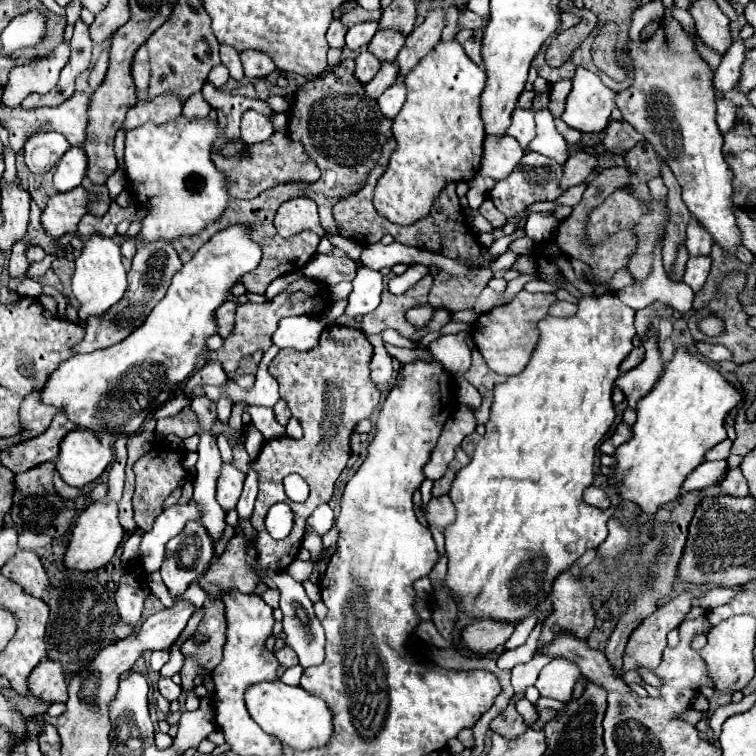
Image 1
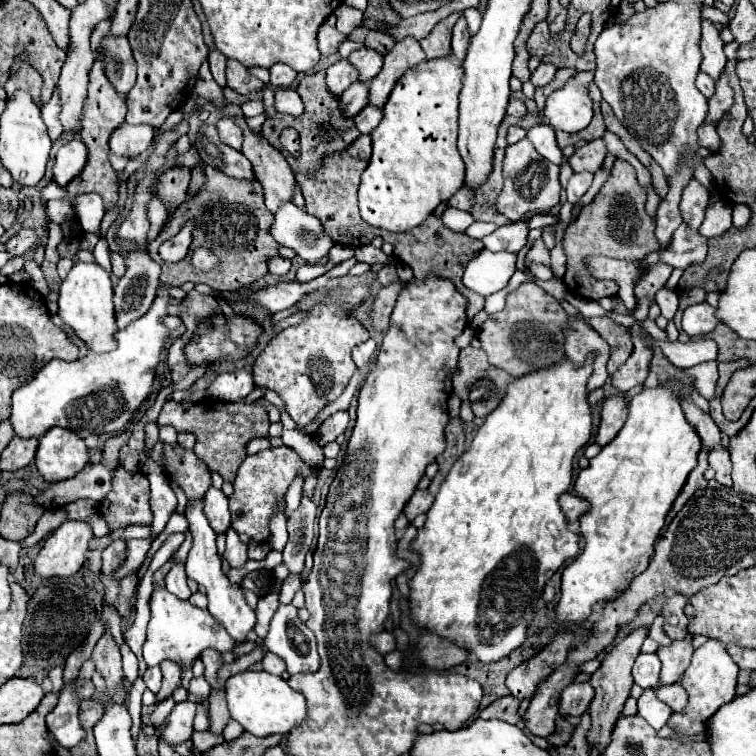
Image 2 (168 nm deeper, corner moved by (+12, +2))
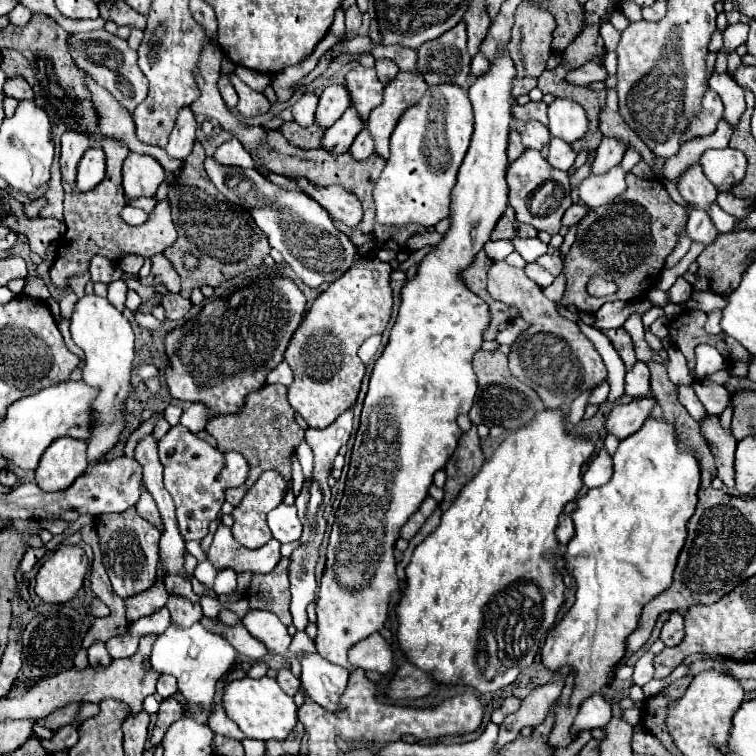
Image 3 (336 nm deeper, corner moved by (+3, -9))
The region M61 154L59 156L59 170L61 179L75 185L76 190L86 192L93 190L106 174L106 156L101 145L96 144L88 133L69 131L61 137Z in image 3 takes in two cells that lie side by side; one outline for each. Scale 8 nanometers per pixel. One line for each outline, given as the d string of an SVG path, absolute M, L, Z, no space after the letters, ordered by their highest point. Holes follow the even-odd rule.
M69 131L61 137L61 154L59 156L59 170L61 179L76 185L77 165L83 154L95 145L94 139L88 133Z
M101 145L89 148L77 165L76 185L78 191L93 190L106 174L106 156Z

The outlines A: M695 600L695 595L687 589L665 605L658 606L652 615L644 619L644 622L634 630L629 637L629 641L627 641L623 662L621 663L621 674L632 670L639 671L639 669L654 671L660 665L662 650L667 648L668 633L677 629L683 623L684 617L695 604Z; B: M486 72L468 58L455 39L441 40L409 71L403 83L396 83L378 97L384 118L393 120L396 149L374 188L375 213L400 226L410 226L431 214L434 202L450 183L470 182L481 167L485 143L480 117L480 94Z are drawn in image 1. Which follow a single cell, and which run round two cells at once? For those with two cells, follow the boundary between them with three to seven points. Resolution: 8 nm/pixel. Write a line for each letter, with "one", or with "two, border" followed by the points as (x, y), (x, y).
A: one
B: two, border (404, 83), (405, 99), (401, 108), (392, 119)

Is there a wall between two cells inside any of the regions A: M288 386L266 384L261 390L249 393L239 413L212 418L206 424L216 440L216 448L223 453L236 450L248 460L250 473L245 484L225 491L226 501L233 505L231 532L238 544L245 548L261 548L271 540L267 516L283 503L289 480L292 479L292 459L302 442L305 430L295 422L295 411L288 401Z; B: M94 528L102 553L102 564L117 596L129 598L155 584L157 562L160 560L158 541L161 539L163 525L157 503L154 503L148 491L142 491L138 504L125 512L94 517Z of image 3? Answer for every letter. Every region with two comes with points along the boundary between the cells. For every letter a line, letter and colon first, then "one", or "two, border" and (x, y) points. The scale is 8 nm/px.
A: two, border (286, 490), (283, 478), (273, 469), (266, 469), (246, 490), (244, 496), (234, 507)
B: two, border (134, 507), (144, 519), (148, 520), (161, 532)

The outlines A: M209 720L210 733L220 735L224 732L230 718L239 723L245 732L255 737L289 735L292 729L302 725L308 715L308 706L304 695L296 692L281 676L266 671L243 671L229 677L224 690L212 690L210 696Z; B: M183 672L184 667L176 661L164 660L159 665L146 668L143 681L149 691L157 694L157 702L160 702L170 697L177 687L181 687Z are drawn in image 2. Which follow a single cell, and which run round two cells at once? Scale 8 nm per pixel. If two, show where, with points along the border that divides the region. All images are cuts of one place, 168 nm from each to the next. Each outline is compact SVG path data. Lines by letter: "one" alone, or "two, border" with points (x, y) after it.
A: two, border (224, 690), (226, 708), (231, 717)
B: two, border (159, 665), (162, 680), (161, 687), (157, 693)

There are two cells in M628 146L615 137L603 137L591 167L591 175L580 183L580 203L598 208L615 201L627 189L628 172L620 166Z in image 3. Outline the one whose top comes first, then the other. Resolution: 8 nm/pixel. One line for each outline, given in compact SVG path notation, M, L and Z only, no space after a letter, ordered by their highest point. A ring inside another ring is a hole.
M603 137L598 148L596 148L596 157L591 167L592 174L605 174L614 166L620 165L627 149L628 146L621 140L617 140L615 137Z
M620 165L614 166L605 174L591 175L580 183L580 203L589 208L598 208L615 201L627 189L628 172Z

